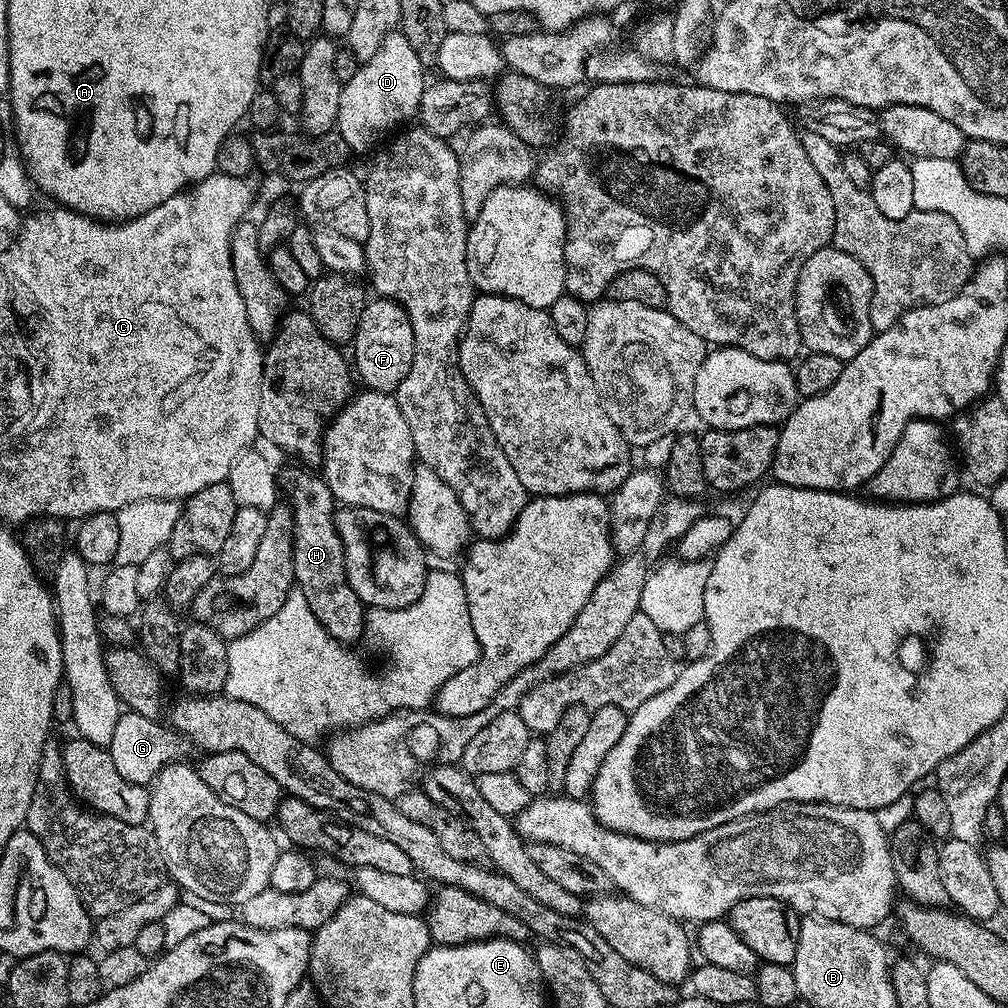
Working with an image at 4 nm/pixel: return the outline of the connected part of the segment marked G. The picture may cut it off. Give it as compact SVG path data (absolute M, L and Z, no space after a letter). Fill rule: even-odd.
M126 710L118 718L117 727L107 750L122 778L134 785L148 786L165 765L191 759L190 756L193 753L195 755L196 747L187 736L177 732L176 729L166 727L161 721Z

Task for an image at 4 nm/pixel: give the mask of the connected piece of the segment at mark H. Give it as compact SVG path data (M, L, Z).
M303 467L288 468L278 476L278 484L288 497L286 503L294 518L294 578L295 587L306 594L306 606L318 618L328 633L345 646L355 645L355 640L366 632L366 605L354 594L346 578L346 558L342 538L336 529L338 501L332 496L330 486L319 475L311 476Z

